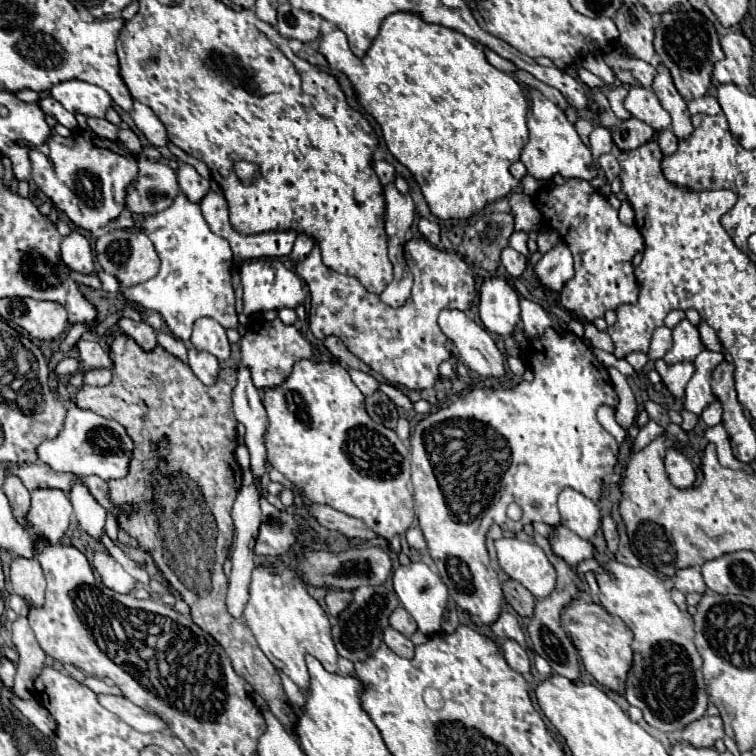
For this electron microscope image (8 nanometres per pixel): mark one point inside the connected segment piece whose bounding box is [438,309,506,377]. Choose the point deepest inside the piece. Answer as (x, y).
(478, 351)

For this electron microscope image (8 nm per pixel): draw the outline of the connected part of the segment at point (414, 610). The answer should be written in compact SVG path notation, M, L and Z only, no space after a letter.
M410 563L406 567L402 565L394 571L392 579L394 579L394 591L400 599L400 603L414 617L414 621L418 623L418 629L426 637L438 633L440 623L442 623L442 615L444 615L444 609L446 609L446 603L448 603L448 589L442 583L442 579L426 563Z

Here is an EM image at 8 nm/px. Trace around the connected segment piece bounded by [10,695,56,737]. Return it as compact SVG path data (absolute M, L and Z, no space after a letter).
M12 695L10 699L12 707L22 713L38 731L42 731L46 737L52 737L54 735L54 729L56 729L56 723L54 719L48 715L48 711L36 701L36 699L20 699L16 695Z

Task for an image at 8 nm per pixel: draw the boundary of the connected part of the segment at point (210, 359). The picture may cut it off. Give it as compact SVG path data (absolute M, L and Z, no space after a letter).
M190 349L188 351L188 359L190 359L190 369L194 371L194 375L204 383L204 385L212 385L218 379L218 371L220 371L220 363L214 355L206 353L206 351L196 351Z

